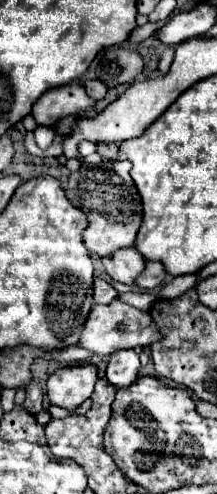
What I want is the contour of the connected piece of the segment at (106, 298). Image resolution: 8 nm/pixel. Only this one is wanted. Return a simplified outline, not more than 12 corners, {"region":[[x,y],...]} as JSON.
{"region":[[104,279],[94,281],[94,301],[112,303],[118,291]]}

